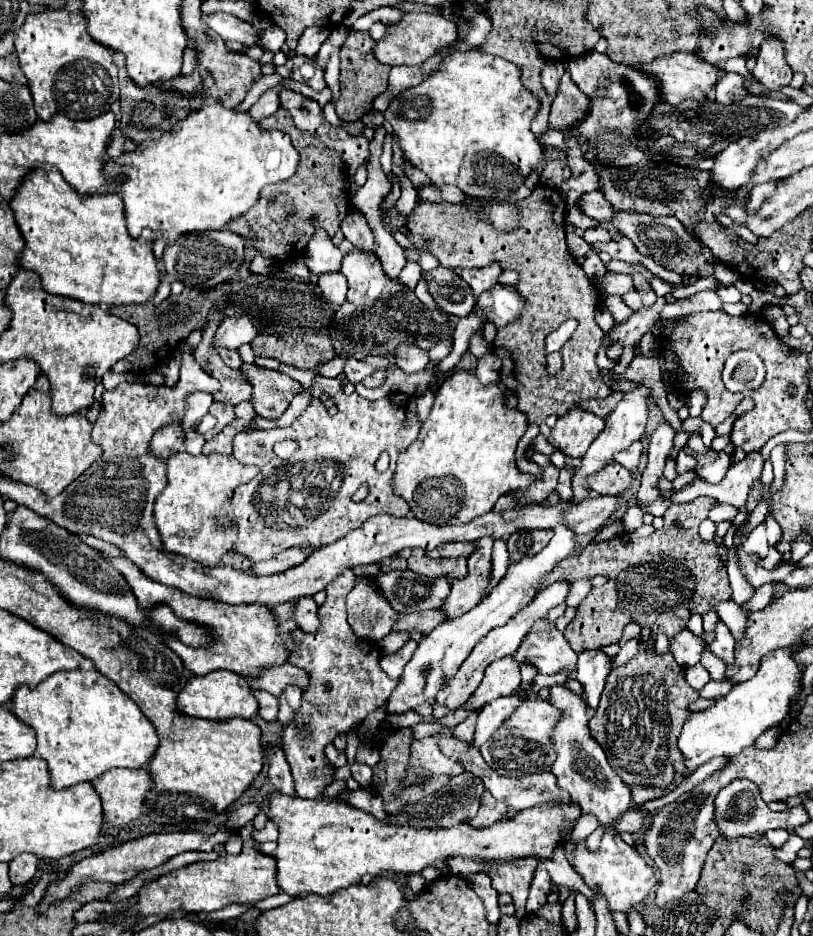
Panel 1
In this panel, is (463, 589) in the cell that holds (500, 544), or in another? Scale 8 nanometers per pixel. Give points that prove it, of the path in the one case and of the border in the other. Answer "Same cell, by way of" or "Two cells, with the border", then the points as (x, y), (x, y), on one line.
Two cells, with the border (485, 598), (484, 594), (486, 593), (486, 590), (488, 590), (488, 586), (490, 586), (490, 581), (492, 580), (492, 548), (494, 547), (495, 539)

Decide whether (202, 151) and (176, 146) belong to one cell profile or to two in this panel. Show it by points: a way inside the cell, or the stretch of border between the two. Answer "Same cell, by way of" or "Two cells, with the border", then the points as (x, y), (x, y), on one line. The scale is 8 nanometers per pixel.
Same cell, by way of (190, 147)

